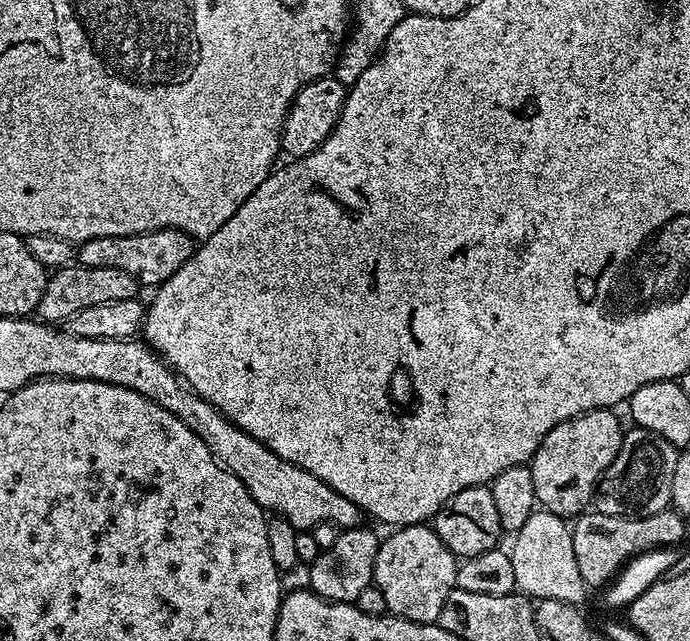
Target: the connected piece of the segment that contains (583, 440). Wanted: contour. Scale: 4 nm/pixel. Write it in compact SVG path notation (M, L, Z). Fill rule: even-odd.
M595 408L554 426L554 430L546 434L542 446L530 461L536 503L541 509L563 518L575 518L593 503L596 485L610 462L614 462L624 441L616 414L610 408Z

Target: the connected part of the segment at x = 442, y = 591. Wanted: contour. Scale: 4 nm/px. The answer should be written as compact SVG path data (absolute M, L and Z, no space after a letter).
M406 524L395 529L393 536L384 536L374 562L373 581L386 597L388 612L403 620L419 624L435 624L446 606L446 598L456 587L458 557L438 538L435 527Z

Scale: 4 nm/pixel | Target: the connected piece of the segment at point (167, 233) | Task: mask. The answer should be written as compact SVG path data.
M159 228L142 234L122 234L121 236L103 236L83 241L75 249L74 256L82 268L113 268L122 270L134 278L137 285L152 284L158 286L180 269L194 251L193 237L187 236L177 228Z

